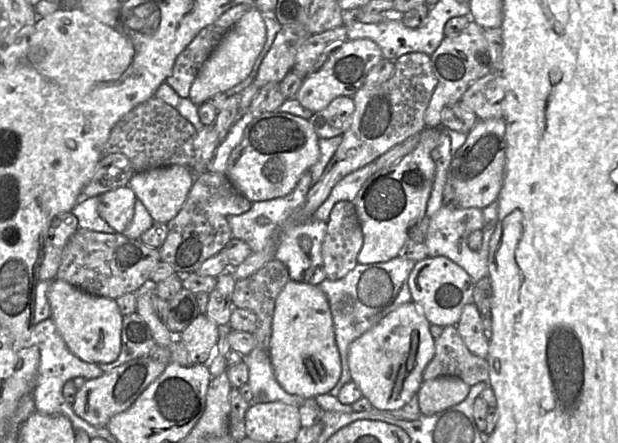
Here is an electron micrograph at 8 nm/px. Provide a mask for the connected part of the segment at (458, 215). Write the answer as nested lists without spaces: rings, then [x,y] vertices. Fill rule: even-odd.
[[[442,205],[430,217],[429,227],[424,243],[428,248],[429,257],[444,256],[456,263],[471,277],[474,282],[488,276],[488,258],[481,257],[481,248],[473,251],[468,245],[469,235],[476,230],[482,230],[484,218],[480,208],[460,208],[457,206]]]

